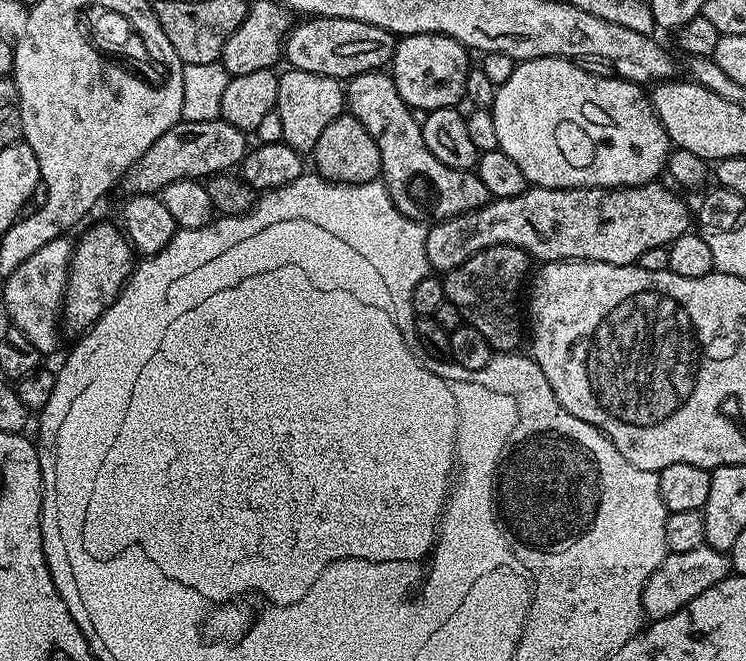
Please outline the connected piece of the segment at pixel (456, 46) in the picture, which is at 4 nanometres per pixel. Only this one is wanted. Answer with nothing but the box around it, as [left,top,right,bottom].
[390,34,470,113]

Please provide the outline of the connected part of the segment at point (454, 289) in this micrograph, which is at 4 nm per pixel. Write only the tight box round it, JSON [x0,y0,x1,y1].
[443,242,530,353]

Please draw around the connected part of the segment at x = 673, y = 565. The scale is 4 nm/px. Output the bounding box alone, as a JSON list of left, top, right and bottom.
[642,546,730,621]

